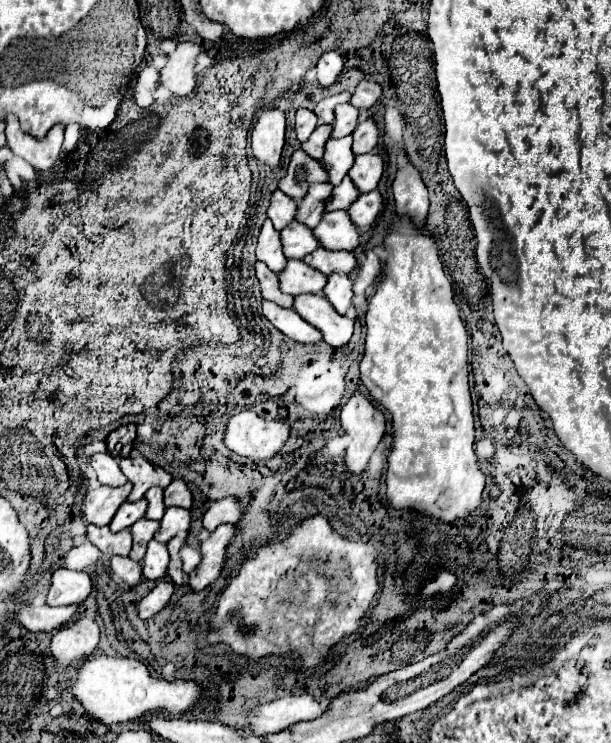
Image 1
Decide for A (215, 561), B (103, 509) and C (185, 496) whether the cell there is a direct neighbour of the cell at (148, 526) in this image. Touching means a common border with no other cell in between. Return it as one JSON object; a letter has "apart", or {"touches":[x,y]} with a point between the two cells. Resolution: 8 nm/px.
{"A":"apart","B":"apart","C":"apart"}

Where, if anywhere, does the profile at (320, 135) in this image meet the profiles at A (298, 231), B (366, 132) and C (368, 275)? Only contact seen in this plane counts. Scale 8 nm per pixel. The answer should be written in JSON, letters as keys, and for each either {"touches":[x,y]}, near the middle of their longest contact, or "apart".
{"A":"apart","B":"apart","C":"apart"}

